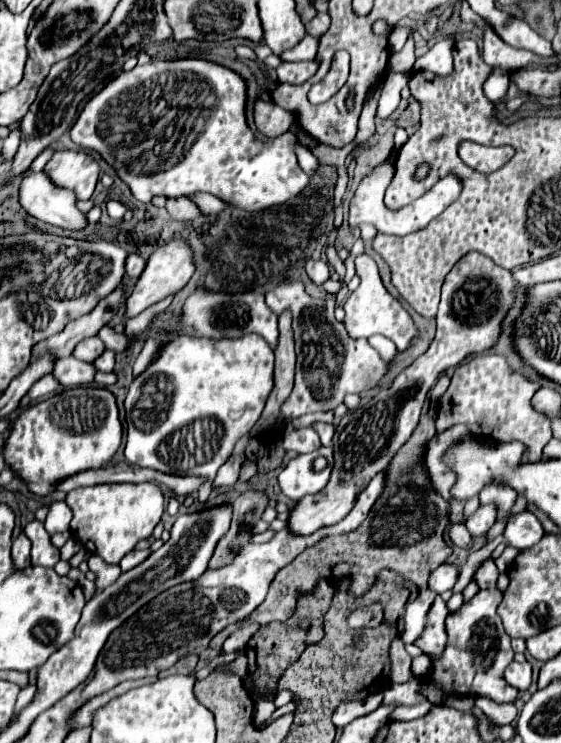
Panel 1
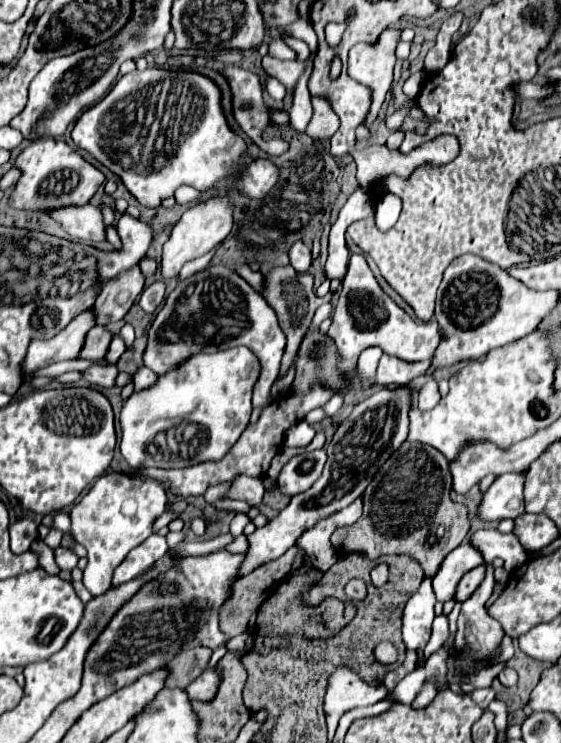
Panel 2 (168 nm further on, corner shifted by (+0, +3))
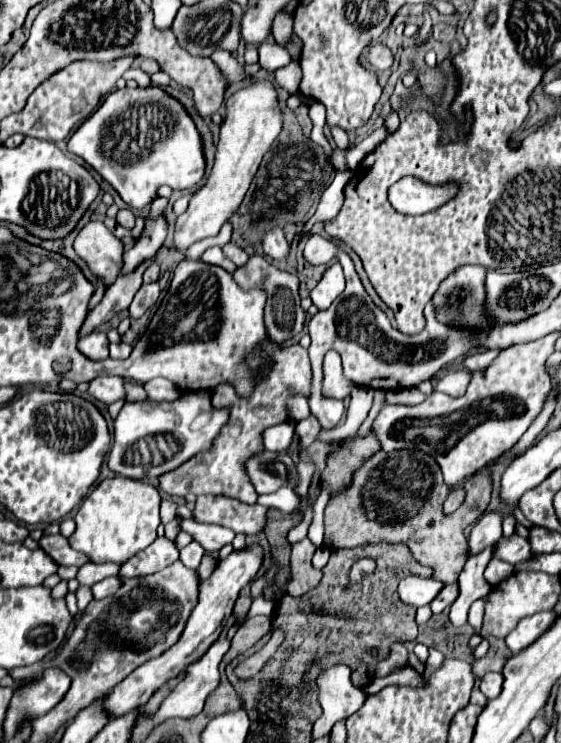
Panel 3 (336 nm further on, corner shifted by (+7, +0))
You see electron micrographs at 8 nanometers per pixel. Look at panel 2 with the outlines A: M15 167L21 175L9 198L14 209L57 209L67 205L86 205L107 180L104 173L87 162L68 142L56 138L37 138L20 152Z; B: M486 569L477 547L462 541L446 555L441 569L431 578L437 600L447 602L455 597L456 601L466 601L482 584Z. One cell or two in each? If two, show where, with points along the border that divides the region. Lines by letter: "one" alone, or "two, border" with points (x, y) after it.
A: one
B: two, border (484, 564), (476, 565), (458, 581), (454, 591), (455, 596)

